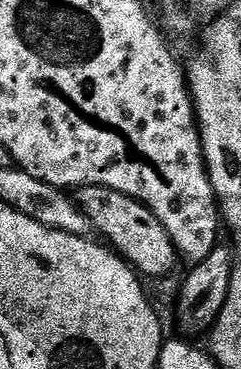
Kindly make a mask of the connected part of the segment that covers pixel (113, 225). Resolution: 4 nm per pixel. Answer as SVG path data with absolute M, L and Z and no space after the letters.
M88 186L77 189L76 203L88 218L91 229L95 233L98 231L103 236L101 239L135 269L139 277L166 276L173 270L180 256L179 249L174 247L160 218L139 200L104 186Z

